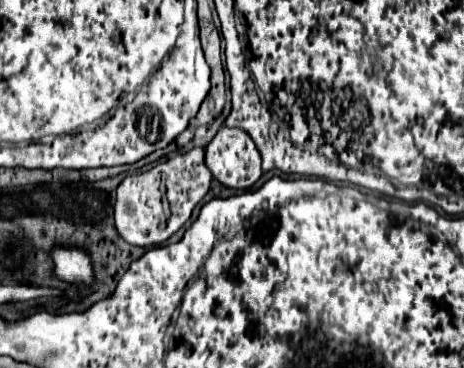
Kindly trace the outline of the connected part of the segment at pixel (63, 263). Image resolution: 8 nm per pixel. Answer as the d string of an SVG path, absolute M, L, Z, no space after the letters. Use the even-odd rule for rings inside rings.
M53 248L51 252L55 262L55 274L61 280L91 284L93 282L93 266L85 252L77 248Z

